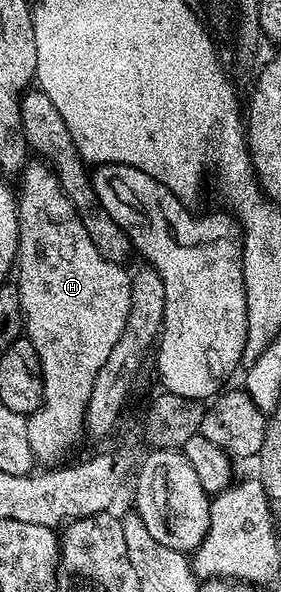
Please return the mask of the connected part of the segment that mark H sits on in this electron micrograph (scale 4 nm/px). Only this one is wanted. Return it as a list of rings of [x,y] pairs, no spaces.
[[[31,161],[20,172],[22,178],[22,194],[17,195],[18,204],[18,253],[16,255],[16,278],[18,274],[18,282],[16,281],[16,289],[18,291],[18,299],[24,311],[24,334],[29,338],[32,348],[36,350],[38,363],[42,369],[42,403],[35,414],[27,417],[27,438],[28,444],[31,445],[33,457],[42,464],[54,464],[59,461],[58,458],[65,450],[70,449],[76,442],[78,437],[84,434],[84,419],[86,416],[86,405],[90,399],[92,392],[92,384],[96,380],[96,376],[100,372],[100,368],[104,364],[104,360],[108,360],[108,352],[112,352],[112,348],[116,344],[116,340],[120,340],[120,332],[124,330],[124,324],[128,318],[128,304],[130,303],[130,280],[131,275],[122,271],[123,267],[117,262],[110,262],[104,256],[100,256],[100,252],[96,248],[96,244],[92,244],[92,236],[88,236],[88,232],[82,223],[82,217],[76,212],[76,208],[71,204],[70,197],[62,191],[60,184],[56,180],[53,170],[41,161]]]

